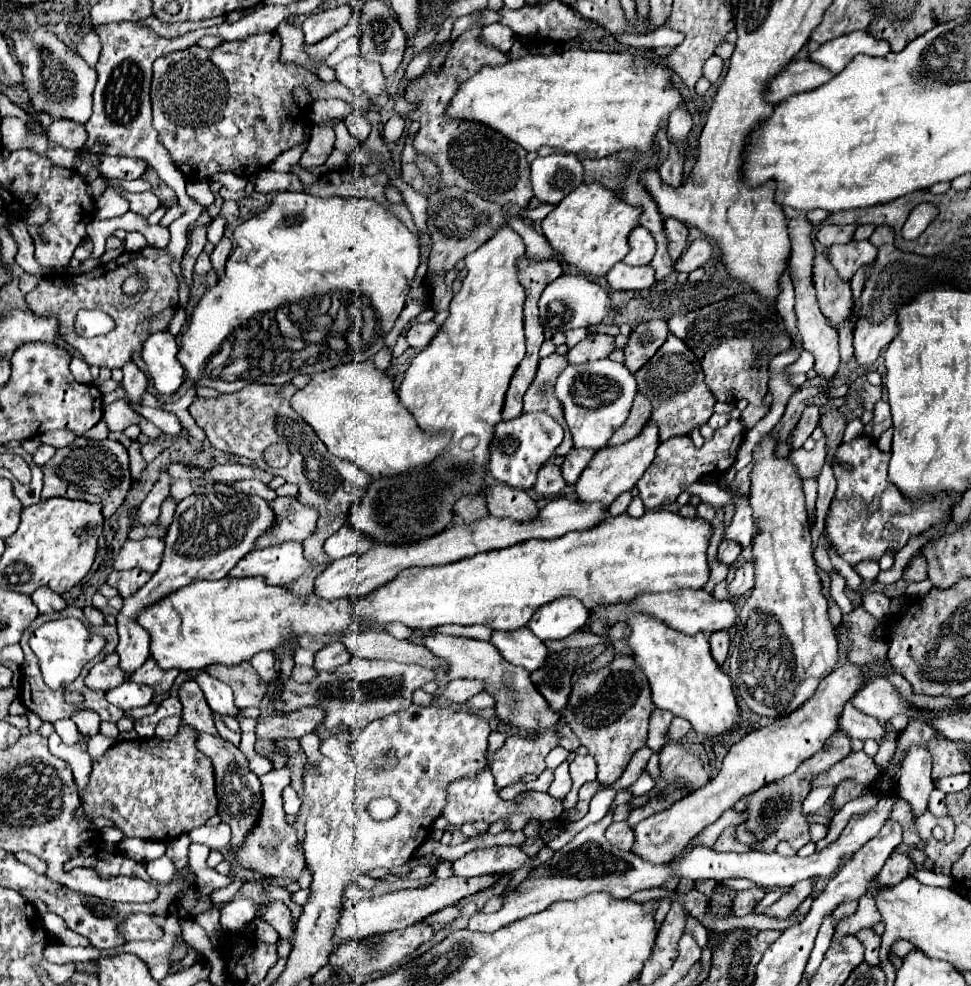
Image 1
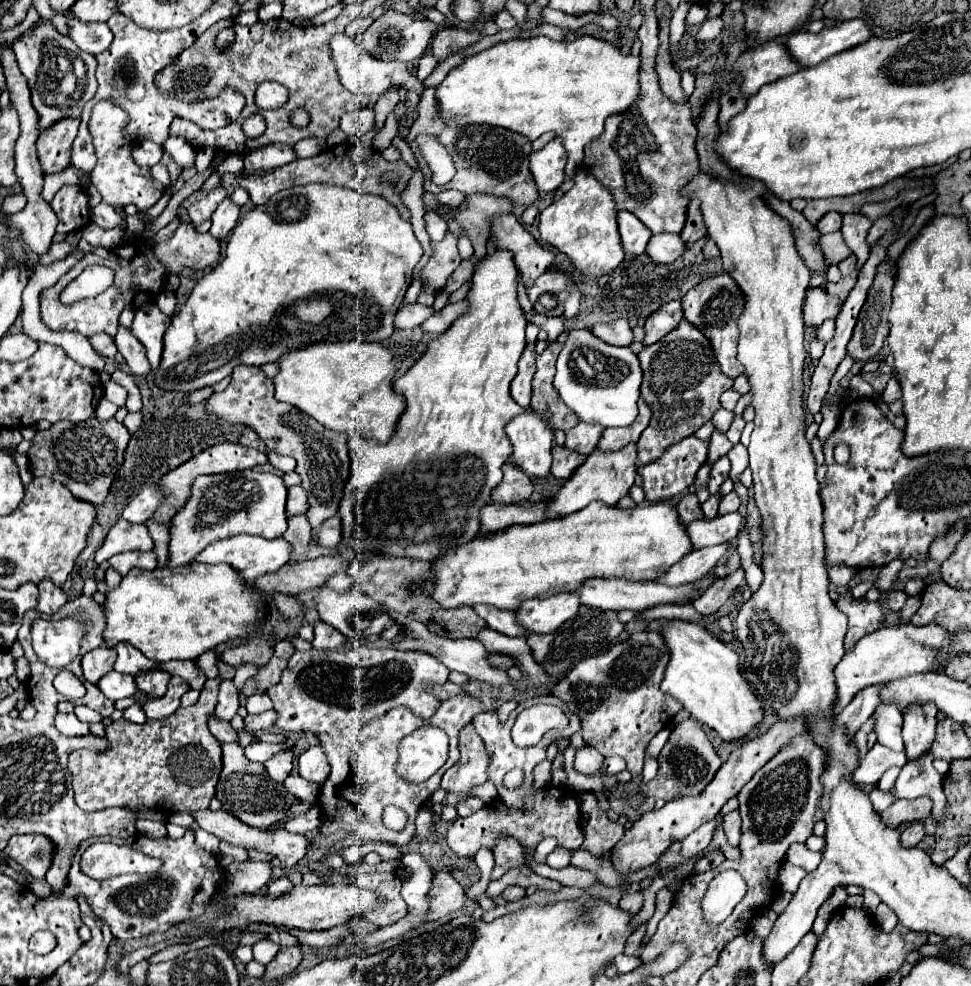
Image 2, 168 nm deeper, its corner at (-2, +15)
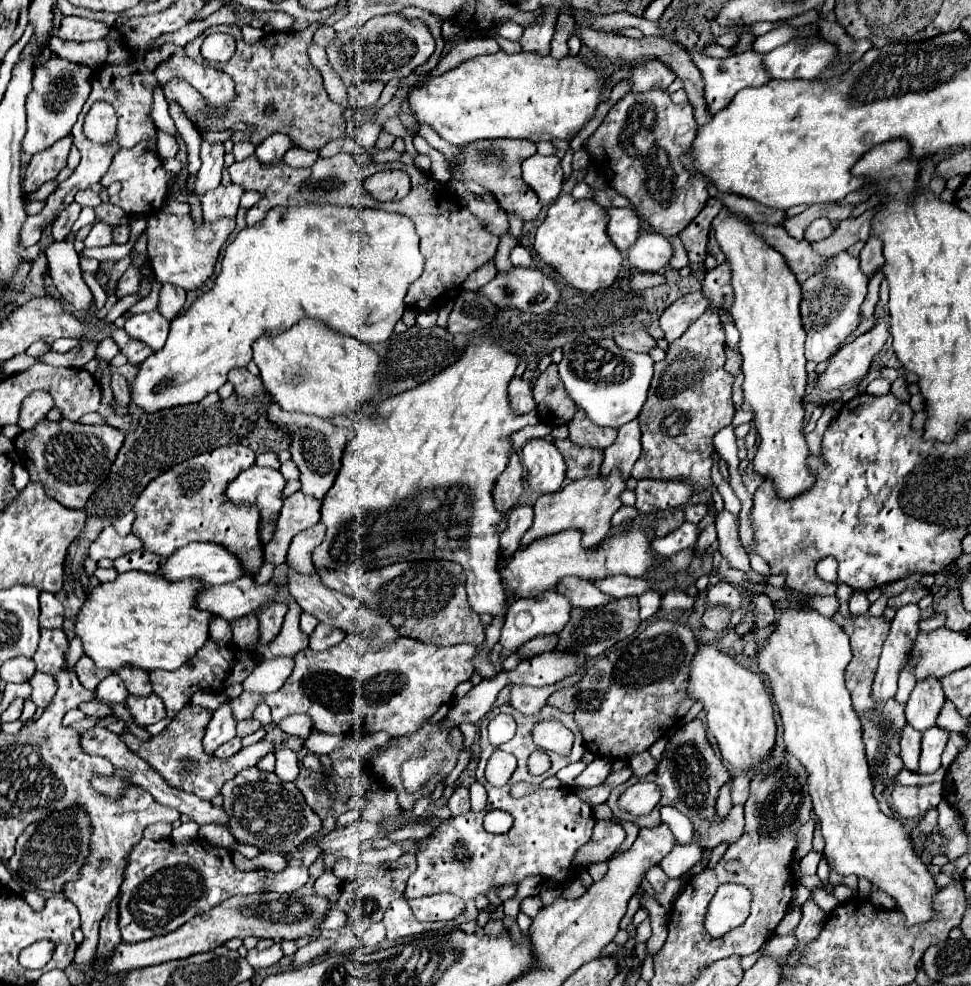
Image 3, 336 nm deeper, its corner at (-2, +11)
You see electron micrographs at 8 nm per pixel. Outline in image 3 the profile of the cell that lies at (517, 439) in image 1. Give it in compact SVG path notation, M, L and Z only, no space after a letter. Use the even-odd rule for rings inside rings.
M528 439L522 447L522 463L532 491L554 493L562 487L566 465L548 439Z

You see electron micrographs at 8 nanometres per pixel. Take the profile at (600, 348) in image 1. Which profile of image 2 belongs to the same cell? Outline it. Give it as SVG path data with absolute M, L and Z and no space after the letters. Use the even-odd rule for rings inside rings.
M618 319L614 323L598 323L596 327L592 327L592 333L602 341L610 345L620 345L620 347L628 347L634 341L632 329L626 319Z

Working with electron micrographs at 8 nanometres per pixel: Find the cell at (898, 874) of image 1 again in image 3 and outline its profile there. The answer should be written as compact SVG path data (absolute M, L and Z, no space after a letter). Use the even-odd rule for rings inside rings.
M930 809L922 819L920 819L920 823L918 823L918 829L920 829L920 833L924 833L924 835L930 835L932 833L932 829L936 827L936 809Z

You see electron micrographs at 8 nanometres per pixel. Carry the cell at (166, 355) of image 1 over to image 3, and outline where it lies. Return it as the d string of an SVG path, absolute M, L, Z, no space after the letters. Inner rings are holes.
M154 311L154 313L138 313L126 319L124 329L132 339L146 343L152 351L160 351L168 337L168 325L170 323L158 311Z

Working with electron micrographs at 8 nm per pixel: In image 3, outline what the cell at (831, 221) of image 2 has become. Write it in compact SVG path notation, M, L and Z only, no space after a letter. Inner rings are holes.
M816 219L816 221L812 221L810 227L806 229L806 235L804 235L804 237L806 237L808 241L822 241L822 239L830 237L832 231L834 231L834 227L832 227L832 223L830 223L828 219Z

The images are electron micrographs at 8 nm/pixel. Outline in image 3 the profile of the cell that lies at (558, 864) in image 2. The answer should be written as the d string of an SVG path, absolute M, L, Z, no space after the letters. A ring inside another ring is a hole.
M596 821L594 835L588 845L582 845L574 857L574 867L584 867L590 863L608 861L622 845L626 833L616 821Z

